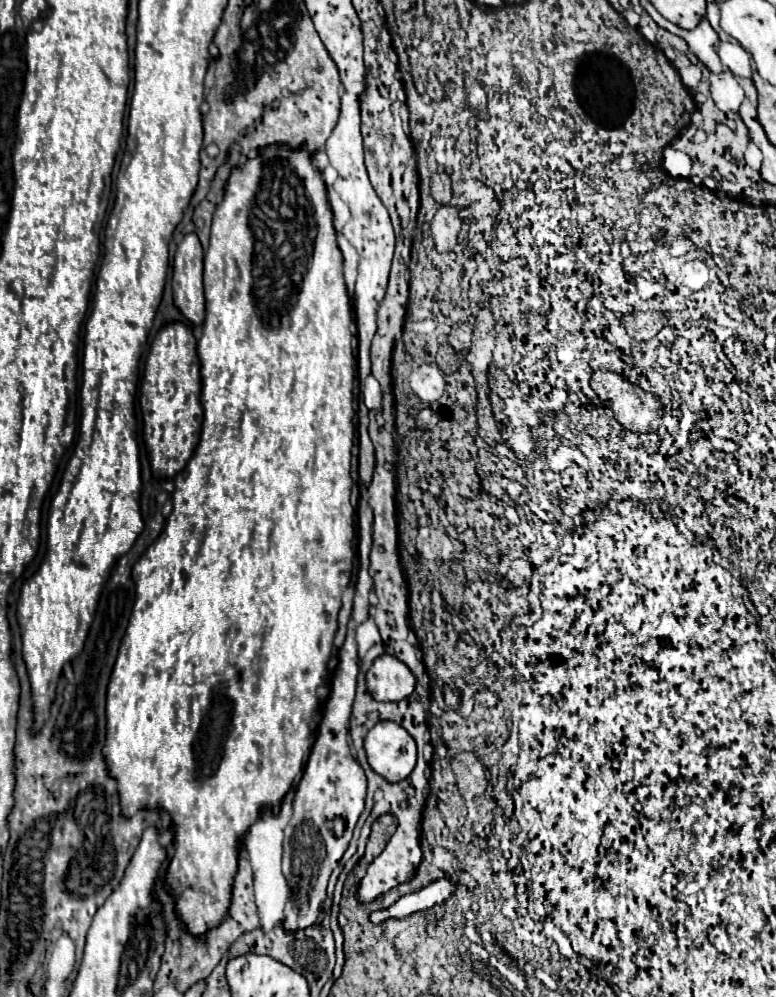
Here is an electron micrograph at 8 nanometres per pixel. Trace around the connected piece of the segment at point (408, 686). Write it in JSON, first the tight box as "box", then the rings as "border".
{"box":[366,656,414,702],"border":[[[378,656],[366,672],[366,686],[374,700],[392,702],[404,700],[414,692],[414,674],[394,656]]]}

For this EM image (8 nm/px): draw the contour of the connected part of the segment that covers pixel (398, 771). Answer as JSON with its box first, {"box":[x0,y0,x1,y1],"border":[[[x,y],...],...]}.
{"box":[364,720,416,782],"border":[[[384,720],[368,730],[364,748],[372,770],[388,782],[400,782],[414,770],[416,742],[396,722]]]}

